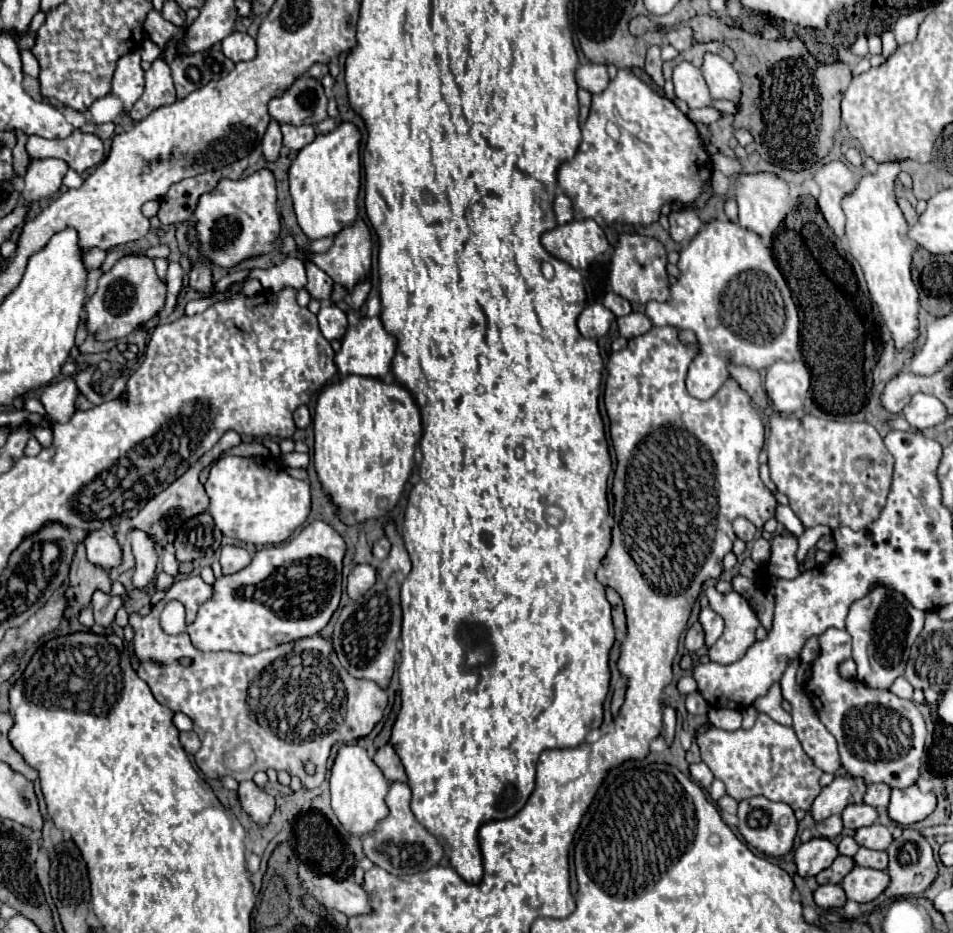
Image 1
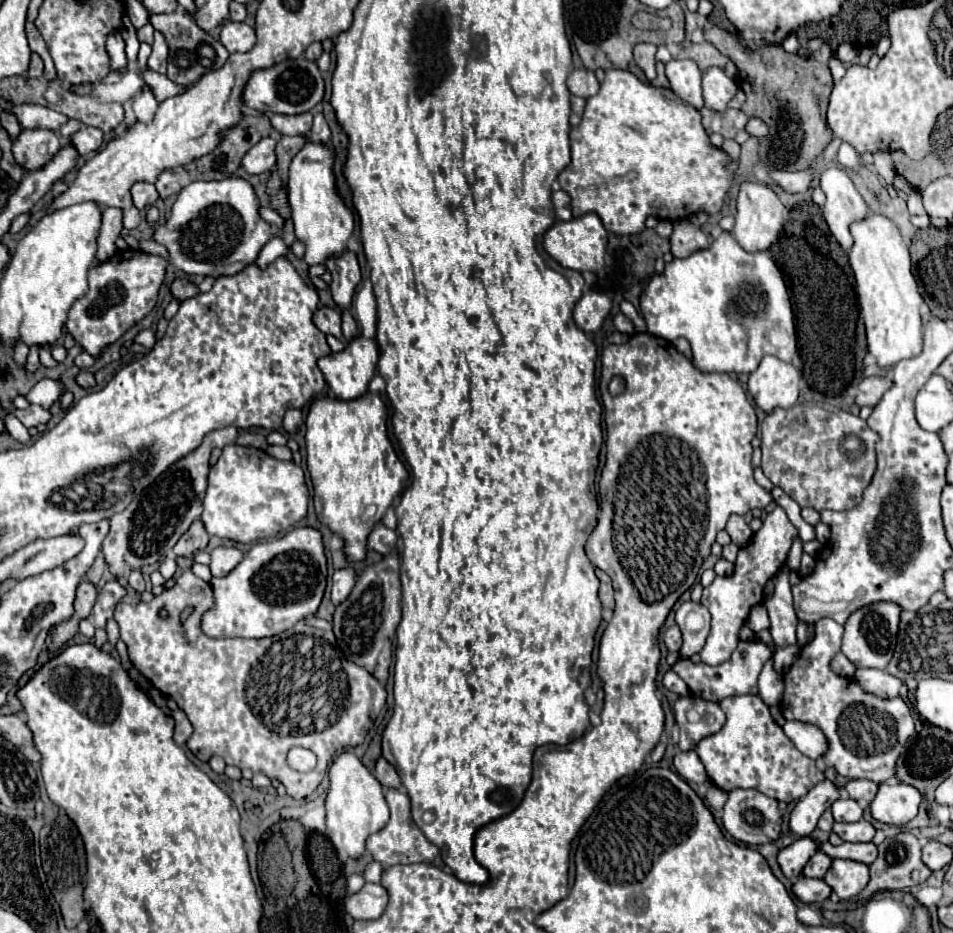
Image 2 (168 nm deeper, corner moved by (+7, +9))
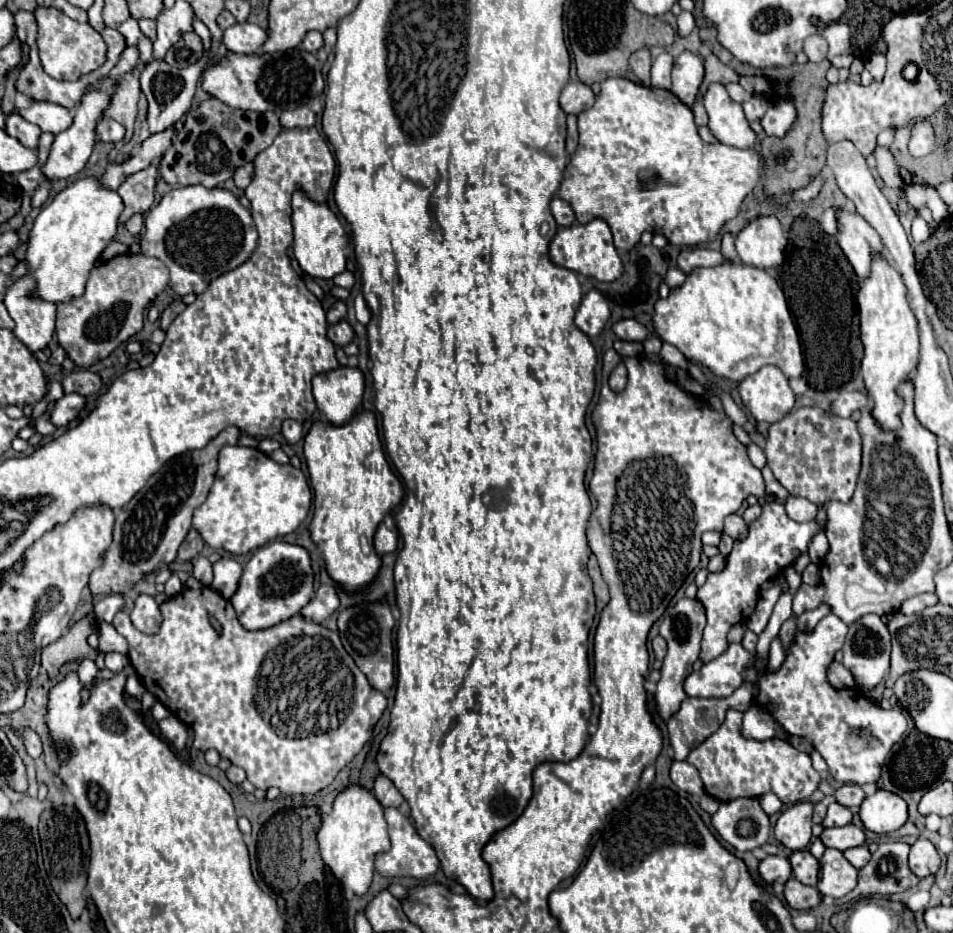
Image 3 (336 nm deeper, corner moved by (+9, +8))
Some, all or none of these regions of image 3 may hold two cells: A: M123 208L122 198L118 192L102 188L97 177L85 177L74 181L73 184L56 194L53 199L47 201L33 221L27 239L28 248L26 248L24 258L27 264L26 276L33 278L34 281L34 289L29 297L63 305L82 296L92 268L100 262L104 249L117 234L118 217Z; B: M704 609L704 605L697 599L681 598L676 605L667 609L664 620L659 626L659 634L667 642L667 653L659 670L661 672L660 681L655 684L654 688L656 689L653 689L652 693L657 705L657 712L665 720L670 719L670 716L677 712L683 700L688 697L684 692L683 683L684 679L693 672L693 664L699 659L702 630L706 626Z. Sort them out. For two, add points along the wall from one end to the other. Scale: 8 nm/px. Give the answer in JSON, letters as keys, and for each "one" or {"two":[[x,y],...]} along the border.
{"A":"one","B":"one"}

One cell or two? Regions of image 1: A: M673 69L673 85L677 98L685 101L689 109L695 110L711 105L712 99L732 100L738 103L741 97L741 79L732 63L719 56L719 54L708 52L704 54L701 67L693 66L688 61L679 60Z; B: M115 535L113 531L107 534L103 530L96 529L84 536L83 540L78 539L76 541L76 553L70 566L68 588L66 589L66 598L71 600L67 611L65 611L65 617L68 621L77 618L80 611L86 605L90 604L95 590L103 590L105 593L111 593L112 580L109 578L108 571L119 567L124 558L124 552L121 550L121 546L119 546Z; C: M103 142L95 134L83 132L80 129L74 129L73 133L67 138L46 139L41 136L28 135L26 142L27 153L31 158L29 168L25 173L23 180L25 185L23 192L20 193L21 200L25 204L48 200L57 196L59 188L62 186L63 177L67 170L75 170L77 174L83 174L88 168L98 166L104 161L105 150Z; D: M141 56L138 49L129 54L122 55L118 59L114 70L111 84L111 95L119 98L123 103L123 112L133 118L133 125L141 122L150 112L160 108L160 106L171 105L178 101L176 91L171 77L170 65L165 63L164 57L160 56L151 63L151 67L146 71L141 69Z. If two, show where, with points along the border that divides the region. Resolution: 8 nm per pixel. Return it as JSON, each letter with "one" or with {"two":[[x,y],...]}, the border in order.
{"A":{"two":[[700,67],[700,72],[706,82],[711,99]]},"B":{"two":[[83,540],[85,556],[94,564],[100,564],[108,570]]},"C":{"two":[[31,161],[33,159],[54,157],[61,159],[70,168]]},"D":{"two":[[144,71],[142,92],[132,104],[129,113]]}}

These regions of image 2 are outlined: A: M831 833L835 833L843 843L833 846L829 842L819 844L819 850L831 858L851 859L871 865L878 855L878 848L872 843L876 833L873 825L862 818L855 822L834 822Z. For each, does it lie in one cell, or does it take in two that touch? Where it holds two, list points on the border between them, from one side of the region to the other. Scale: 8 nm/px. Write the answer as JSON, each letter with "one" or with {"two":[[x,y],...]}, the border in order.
{"A":{"two":[[843,842],[857,842],[871,842]]}}

